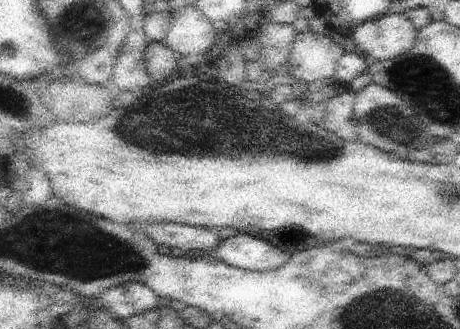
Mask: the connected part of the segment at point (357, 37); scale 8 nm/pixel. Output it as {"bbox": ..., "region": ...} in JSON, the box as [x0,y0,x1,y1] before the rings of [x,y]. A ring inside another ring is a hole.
{"bbox":[352,13,418,61],"region":[[[386,13],[382,18],[366,21],[358,25],[352,36],[357,51],[370,61],[387,61],[406,54],[416,44],[418,31],[405,13]]]}

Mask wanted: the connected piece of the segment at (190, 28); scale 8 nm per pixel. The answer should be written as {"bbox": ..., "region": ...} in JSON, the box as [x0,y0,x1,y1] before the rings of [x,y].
{"bbox":[164,5,218,60],"region":[[[194,5],[172,12],[171,27],[164,42],[186,60],[189,56],[206,56],[216,42],[218,30],[208,17]]]}

